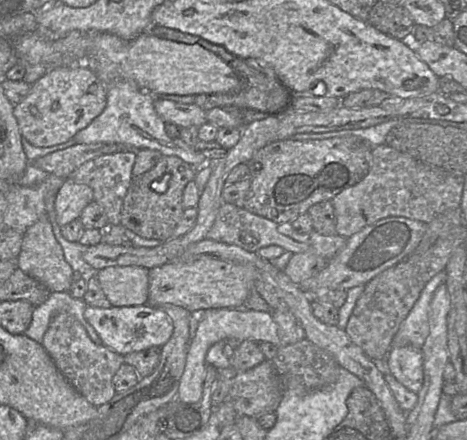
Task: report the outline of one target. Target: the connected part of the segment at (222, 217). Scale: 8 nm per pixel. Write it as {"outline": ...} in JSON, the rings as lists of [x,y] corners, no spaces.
{"outline":[[[223,202],[220,205],[215,221],[206,238],[218,242],[237,245],[249,252],[257,252],[269,245],[281,246],[285,251],[295,253],[310,252],[324,257],[326,260],[335,256],[346,244],[347,238],[338,235],[323,235],[315,230],[307,233],[296,231],[291,222],[277,223],[263,216],[252,213],[241,204]]]}

